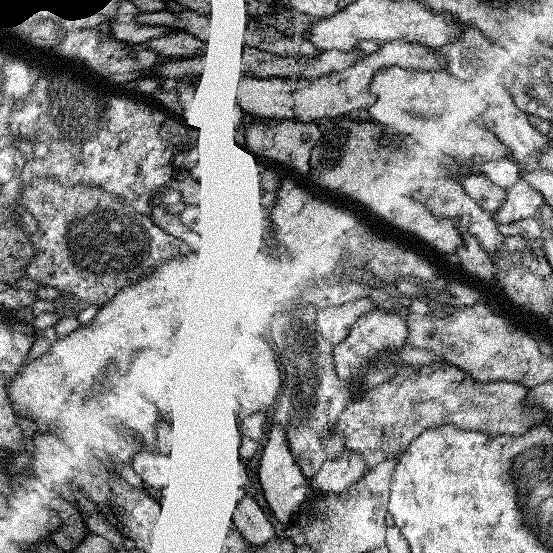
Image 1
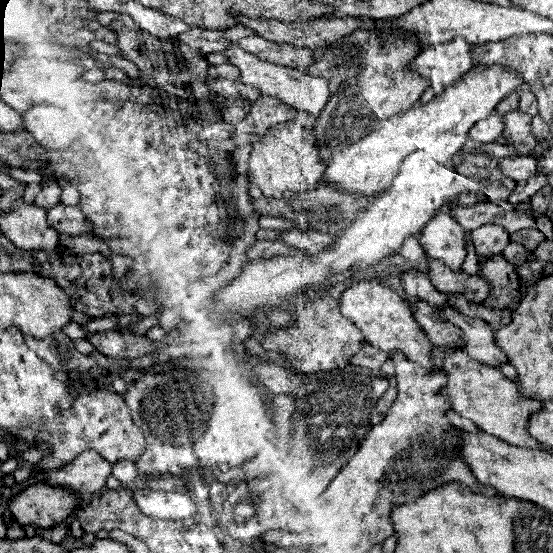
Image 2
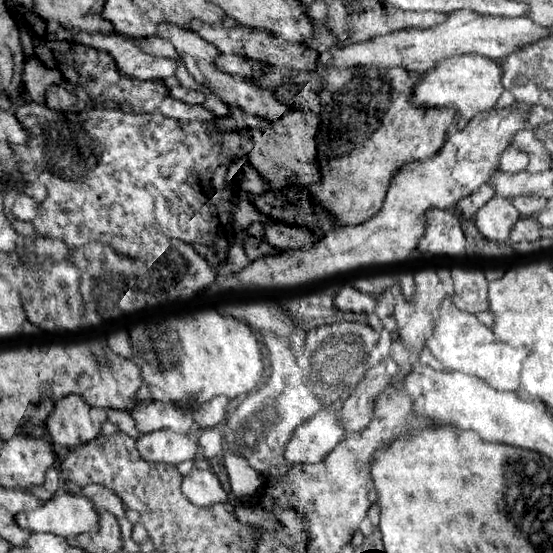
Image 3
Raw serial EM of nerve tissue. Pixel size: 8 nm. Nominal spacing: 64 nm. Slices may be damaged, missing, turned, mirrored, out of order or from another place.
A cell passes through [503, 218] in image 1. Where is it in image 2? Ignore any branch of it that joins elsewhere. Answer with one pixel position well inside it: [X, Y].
[491, 240]

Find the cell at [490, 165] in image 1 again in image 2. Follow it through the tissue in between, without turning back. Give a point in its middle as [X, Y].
[488, 131]

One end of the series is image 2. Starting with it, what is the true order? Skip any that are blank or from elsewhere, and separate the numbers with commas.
2, 3, 1

